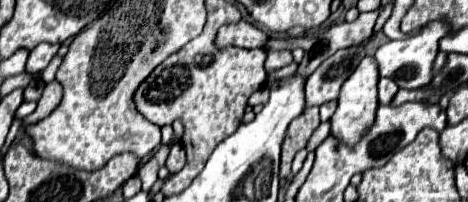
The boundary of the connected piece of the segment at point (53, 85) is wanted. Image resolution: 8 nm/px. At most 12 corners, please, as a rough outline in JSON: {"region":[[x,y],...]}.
{"region":[[44,86],[38,108],[22,124],[36,124],[60,104],[62,86]]}

